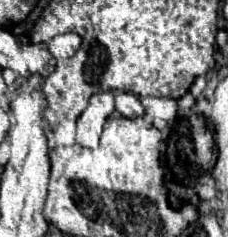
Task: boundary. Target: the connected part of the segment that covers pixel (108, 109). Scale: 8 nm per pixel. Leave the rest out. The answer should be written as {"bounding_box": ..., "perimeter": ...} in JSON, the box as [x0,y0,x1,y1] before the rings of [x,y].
{"bounding_box":[76,91,114,147],"perimeter":[[[110,91],[96,93],[88,99],[86,109],[76,119],[76,139],[84,147],[96,147],[104,121],[114,113],[114,95]]]}

